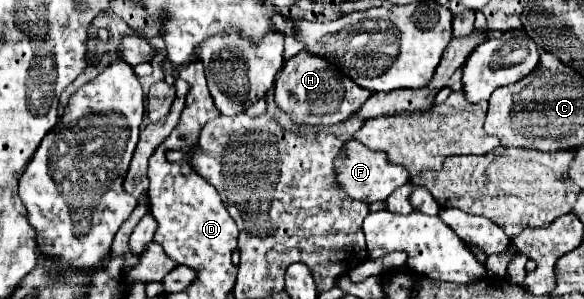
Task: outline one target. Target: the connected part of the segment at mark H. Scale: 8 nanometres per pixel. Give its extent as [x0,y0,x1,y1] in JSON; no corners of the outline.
[275,50,369,126]

